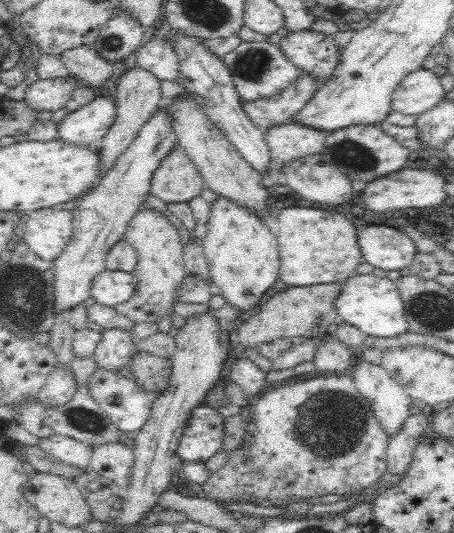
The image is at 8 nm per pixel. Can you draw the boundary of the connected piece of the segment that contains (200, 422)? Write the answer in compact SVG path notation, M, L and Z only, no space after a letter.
M203 403L191 410L175 453L183 463L205 462L217 453L225 434L223 419L216 408Z

